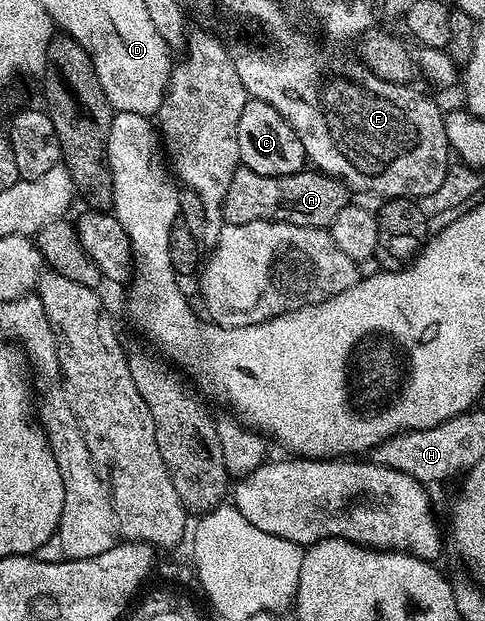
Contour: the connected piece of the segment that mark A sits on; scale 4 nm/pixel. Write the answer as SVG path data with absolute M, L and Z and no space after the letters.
M238 167L231 179L231 187L227 187L227 195L223 199L221 220L225 225L278 221L299 227L310 225L312 229L325 229L332 226L339 211L343 211L343 207L350 204L350 194L348 185L320 171L302 171L295 175L268 177Z

